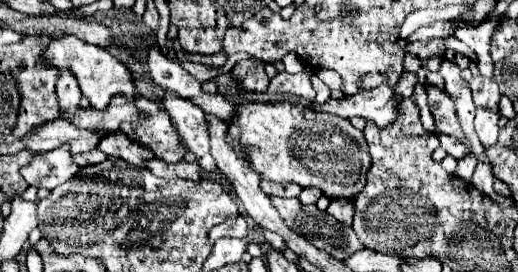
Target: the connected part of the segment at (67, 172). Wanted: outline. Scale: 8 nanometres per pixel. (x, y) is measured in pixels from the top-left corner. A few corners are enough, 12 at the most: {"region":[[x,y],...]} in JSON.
{"region":[[68,147],[38,153],[20,169],[28,185],[54,187],[74,179]]}

